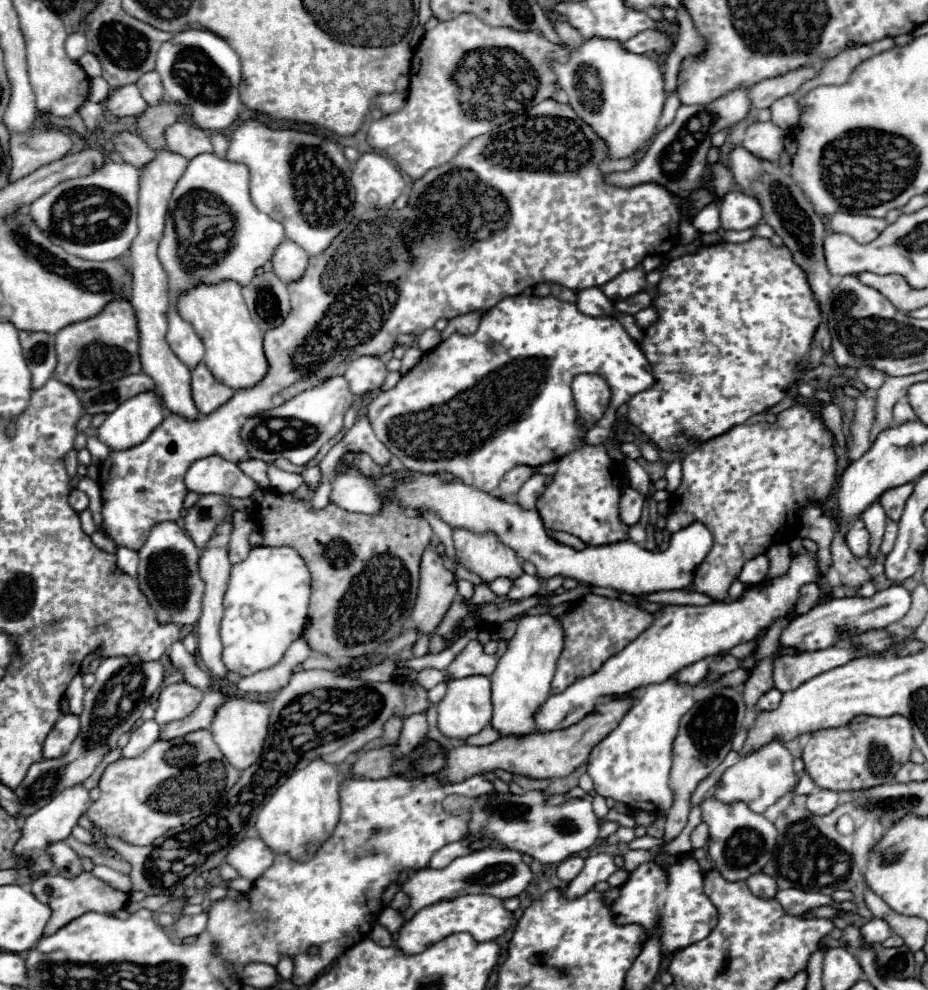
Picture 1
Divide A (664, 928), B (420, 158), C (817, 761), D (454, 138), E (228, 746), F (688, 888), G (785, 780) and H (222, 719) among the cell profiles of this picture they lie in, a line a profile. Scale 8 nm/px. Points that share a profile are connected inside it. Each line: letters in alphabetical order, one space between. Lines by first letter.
A F
B D
C
E H
G

